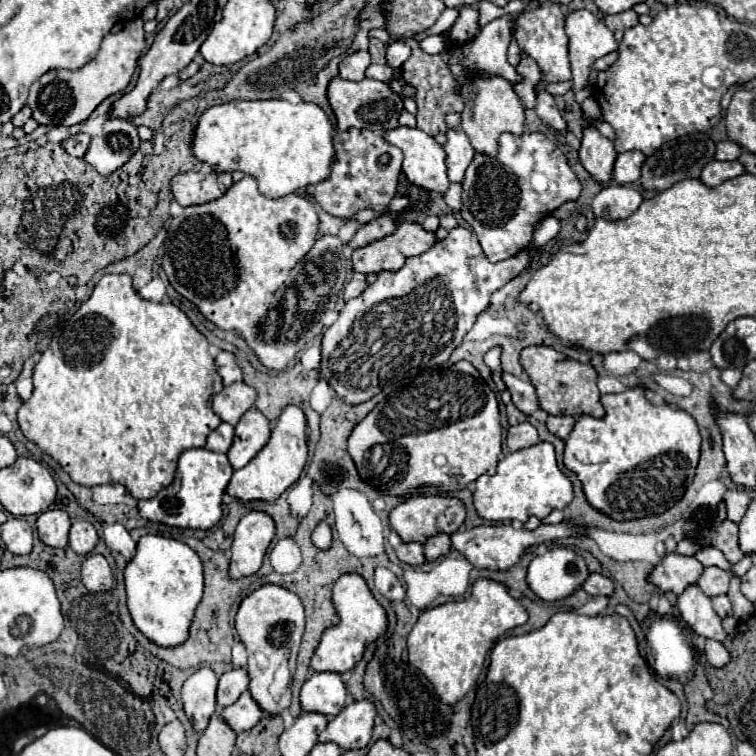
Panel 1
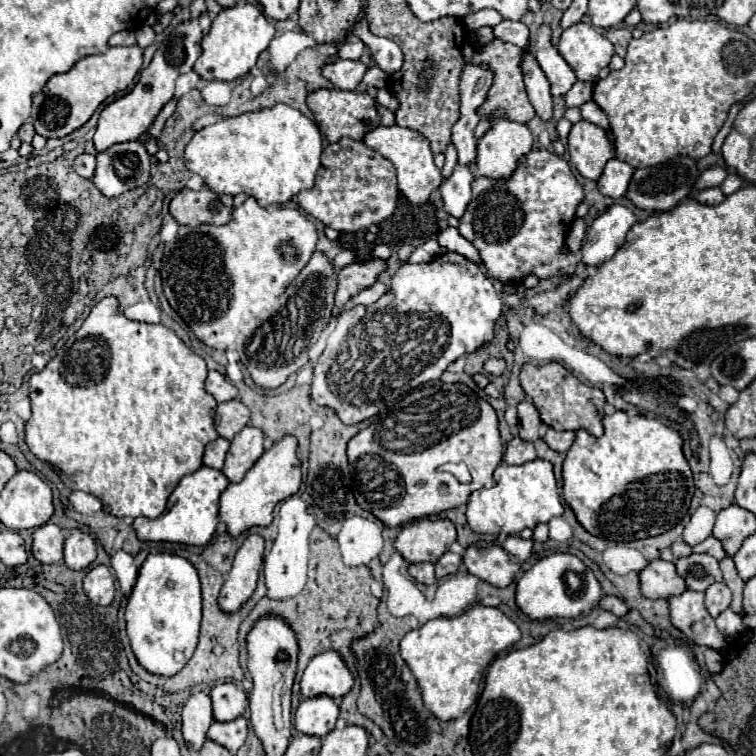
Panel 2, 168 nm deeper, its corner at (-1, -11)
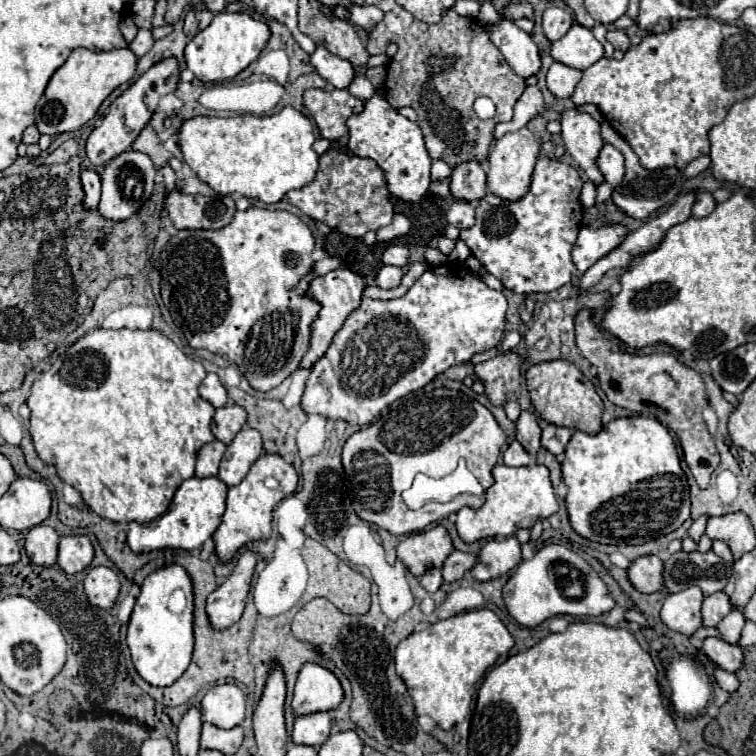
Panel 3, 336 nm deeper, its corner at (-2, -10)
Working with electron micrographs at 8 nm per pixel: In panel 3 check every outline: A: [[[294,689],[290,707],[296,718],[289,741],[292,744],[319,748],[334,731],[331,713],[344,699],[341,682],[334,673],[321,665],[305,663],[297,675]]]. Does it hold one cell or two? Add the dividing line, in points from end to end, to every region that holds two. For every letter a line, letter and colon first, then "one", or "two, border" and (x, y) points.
A: two, border (330, 713), (328, 711), (315, 711), (296, 717)

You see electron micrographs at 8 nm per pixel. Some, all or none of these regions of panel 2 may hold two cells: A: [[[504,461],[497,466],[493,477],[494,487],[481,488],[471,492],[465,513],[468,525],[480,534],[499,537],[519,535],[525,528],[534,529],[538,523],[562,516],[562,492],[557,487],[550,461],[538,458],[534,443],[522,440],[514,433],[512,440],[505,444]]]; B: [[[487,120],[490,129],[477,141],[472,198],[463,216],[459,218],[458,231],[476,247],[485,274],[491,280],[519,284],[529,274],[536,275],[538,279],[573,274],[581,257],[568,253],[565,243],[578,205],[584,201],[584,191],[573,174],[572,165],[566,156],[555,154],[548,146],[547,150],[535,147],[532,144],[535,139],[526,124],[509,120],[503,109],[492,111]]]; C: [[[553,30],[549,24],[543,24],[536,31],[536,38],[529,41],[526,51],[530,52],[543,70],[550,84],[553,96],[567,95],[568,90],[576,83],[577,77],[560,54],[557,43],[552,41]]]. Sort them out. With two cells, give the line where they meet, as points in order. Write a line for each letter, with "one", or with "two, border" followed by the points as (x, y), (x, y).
A: two, border (537, 458), (518, 464), (504, 462)
B: two, border (534, 148), (517, 161), (507, 177), (491, 178), (483, 175), (475, 177)
C: one

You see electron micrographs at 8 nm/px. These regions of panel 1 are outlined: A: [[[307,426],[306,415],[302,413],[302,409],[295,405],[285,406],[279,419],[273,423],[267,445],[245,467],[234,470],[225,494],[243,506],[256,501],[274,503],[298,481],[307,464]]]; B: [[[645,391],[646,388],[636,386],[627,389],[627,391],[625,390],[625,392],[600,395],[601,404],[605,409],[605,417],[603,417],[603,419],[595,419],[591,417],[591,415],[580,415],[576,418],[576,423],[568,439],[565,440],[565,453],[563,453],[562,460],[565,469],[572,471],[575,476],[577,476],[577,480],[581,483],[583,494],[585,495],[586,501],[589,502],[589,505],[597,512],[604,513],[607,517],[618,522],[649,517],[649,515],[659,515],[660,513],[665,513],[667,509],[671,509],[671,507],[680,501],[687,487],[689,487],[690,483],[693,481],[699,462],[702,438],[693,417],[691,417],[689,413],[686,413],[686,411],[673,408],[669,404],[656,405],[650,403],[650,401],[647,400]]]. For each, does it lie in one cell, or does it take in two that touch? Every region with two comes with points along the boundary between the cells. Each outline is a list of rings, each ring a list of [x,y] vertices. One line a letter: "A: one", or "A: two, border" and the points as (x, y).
A: one
B: one

